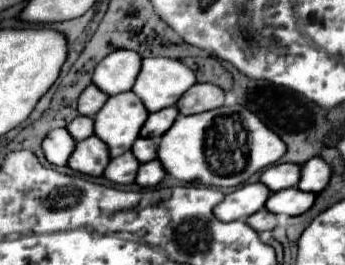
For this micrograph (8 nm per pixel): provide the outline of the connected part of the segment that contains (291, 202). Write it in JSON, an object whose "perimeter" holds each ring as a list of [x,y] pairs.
{"perimeter":[[[285,188],[279,192],[273,192],[265,204],[265,208],[273,214],[287,214],[287,216],[299,216],[307,212],[315,202],[315,194],[303,192],[299,188]]]}

